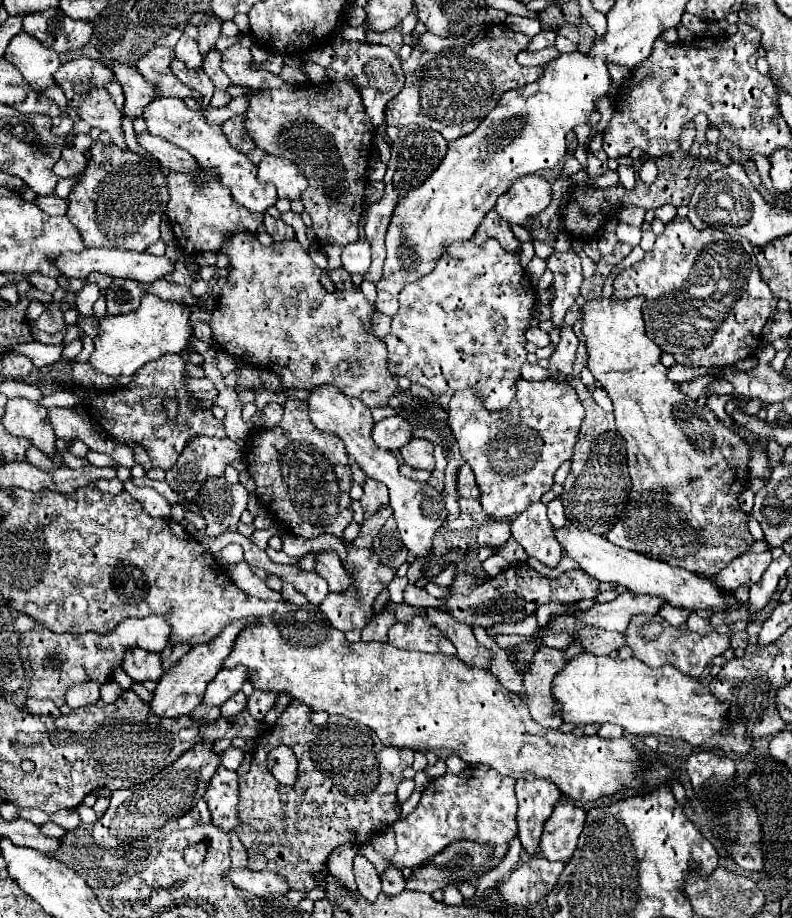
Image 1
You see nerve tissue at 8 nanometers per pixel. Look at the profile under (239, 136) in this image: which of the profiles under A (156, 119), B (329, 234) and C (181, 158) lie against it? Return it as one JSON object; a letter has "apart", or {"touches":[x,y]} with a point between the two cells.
{"A":{"touches":[230,142]},"B":{"touches":[248,132]},"C":"apart"}

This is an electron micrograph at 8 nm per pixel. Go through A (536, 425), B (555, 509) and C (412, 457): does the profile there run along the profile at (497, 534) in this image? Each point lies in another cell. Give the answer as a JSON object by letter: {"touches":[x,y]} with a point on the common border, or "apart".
{"A":{"touches":[501,519]},"B":"apart","C":"apart"}

